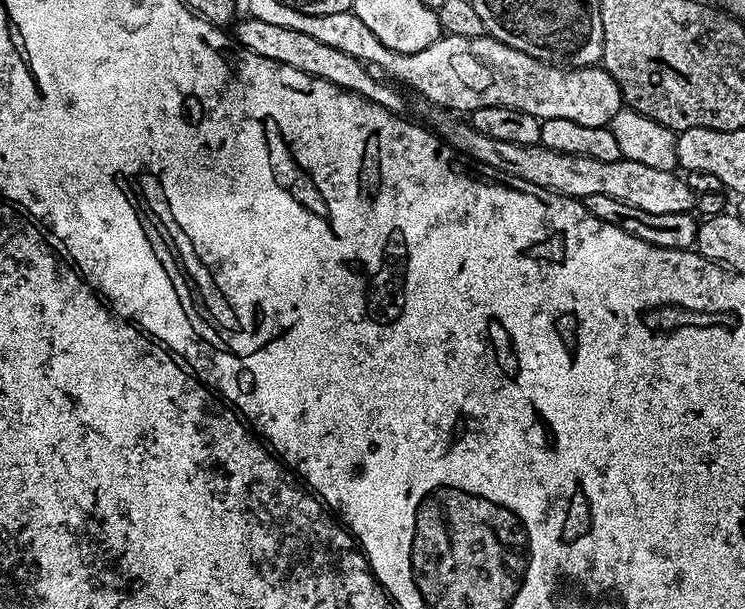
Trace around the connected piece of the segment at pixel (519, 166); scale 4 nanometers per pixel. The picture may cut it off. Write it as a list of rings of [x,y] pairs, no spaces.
[[[468,122],[458,125],[452,136],[459,151],[473,161],[563,196],[583,198],[590,194],[610,194],[610,198],[624,200],[630,206],[638,206],[638,210],[650,210],[652,214],[692,212],[696,207],[697,193],[692,191],[687,179],[683,175],[676,176],[675,171],[654,170],[654,166],[642,166],[642,162],[623,158],[602,162],[598,158],[559,152],[541,143],[518,146],[518,142],[500,142],[486,138],[486,134],[474,130]]]

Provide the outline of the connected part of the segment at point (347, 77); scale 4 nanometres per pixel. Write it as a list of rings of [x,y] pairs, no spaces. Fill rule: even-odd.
[[[245,15],[243,19],[235,21],[234,39],[247,52],[253,52],[267,60],[276,60],[279,64],[285,64],[294,70],[302,70],[311,76],[328,80],[331,84],[337,84],[339,88],[346,89],[347,92],[356,92],[367,100],[373,100],[378,106],[391,112],[400,114],[405,111],[403,94],[395,92],[390,85],[375,80],[368,73],[371,71],[363,61],[355,60],[342,50],[334,50],[334,46],[325,46],[315,38],[310,38],[310,34],[302,34],[302,30],[290,30],[290,26],[273,26],[271,22],[262,22],[250,15]]]

